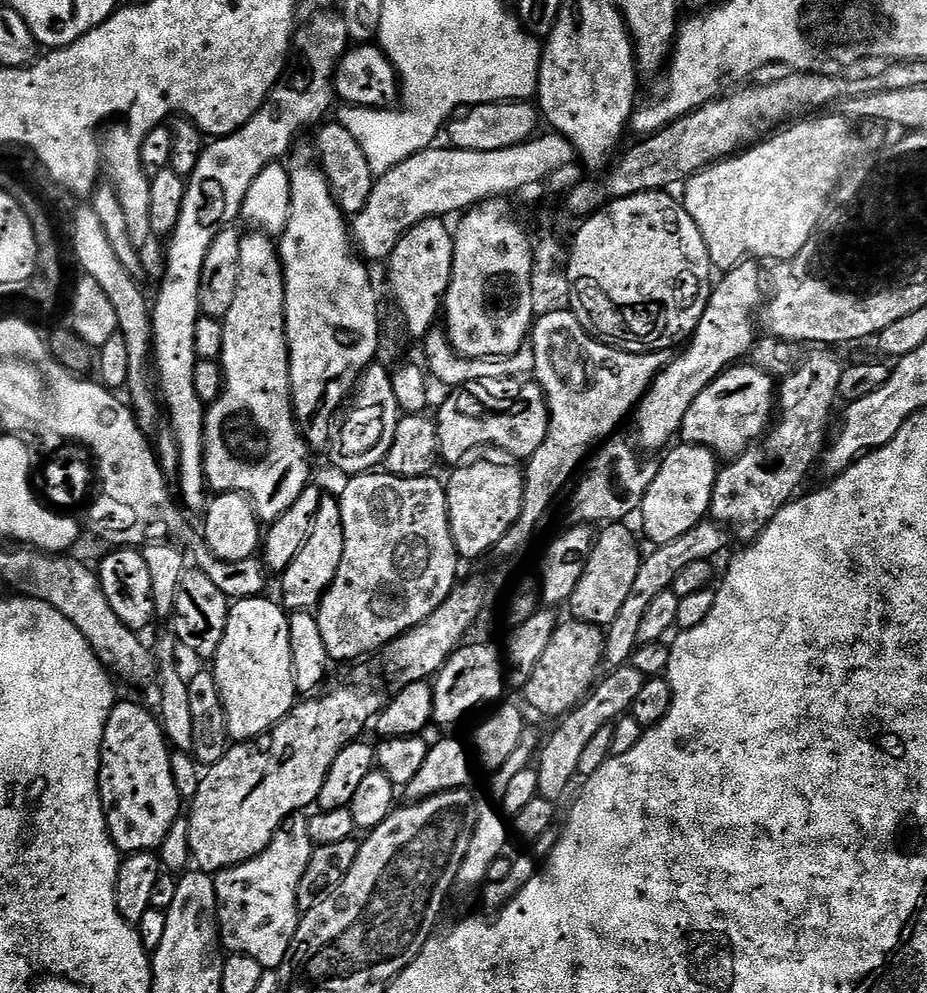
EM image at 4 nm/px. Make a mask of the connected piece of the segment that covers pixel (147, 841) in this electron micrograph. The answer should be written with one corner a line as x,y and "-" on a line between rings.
117,702
106,722
106,730
100,747
100,801
108,823
108,833
114,846
122,854
133,852
156,852
170,834
170,826
181,819
182,801
178,786
174,786
172,773
172,752
159,719
152,716
140,704

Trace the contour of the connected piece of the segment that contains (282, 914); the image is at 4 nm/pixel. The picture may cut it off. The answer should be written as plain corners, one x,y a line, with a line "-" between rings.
293,814
281,824
280,828
274,834
274,838
266,846
266,850
262,850
262,854
258,854
254,858
250,858
241,864
235,864
233,868
226,868
223,872
215,873
216,918
220,925
220,943
231,955
254,958
254,962
258,962
266,970
279,969
281,965
289,959
290,953
292,952
292,939
296,933
296,927
300,925
300,918
302,915
300,908
296,905
298,902
298,882
302,882
302,874
306,874
306,866
310,866
313,847
314,845
308,830
308,816
304,814

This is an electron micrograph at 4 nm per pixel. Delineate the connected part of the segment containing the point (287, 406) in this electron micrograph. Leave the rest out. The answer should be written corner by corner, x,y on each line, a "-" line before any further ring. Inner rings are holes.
248,230
240,237
242,250
238,257
238,291
234,294
234,303
230,305
230,314
223,318
224,333
222,334
222,354
218,361
224,377
224,391
220,393
213,404
207,405
204,413
204,473
208,479
208,487
213,493
241,492
248,497
252,509
256,511
256,518
261,522
271,522
282,518
290,506
302,494
304,488
309,487
308,480
308,455
310,449
300,434
300,427
296,424
296,415
292,412
292,387
290,386
290,362
288,361
288,335
286,334
286,290
284,289
284,267
280,264
278,244
267,232

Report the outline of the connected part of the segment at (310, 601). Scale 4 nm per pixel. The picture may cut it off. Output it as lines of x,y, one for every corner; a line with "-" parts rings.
321,495
318,514
314,514
314,526
310,526
310,534
306,542
302,542
302,550
294,554
294,562
290,562
288,569
279,577
280,592
284,595
283,607
292,612
315,609
334,582
334,574
338,574
342,550
346,550
346,530
342,526
339,499
335,495

